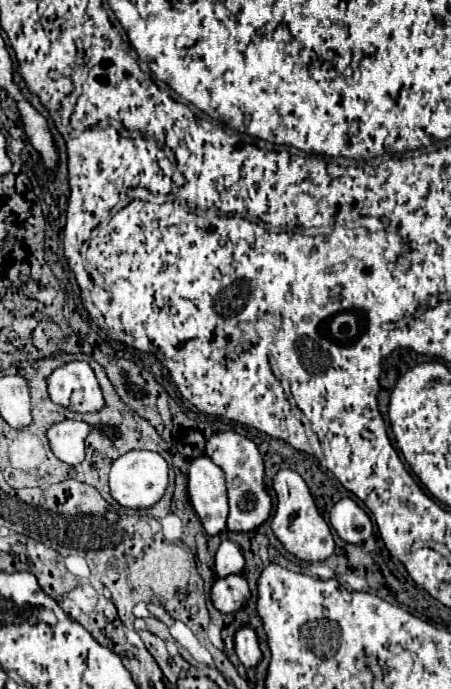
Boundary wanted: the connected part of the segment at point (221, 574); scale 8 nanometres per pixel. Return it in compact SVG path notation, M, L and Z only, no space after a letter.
M224 540L214 557L215 574L218 578L226 578L230 574L242 574L244 570L244 556L236 544Z

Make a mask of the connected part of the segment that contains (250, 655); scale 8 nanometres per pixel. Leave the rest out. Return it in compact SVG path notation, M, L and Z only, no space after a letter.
M242 626L236 634L236 654L244 668L254 668L262 660L259 640L255 631L248 627Z

